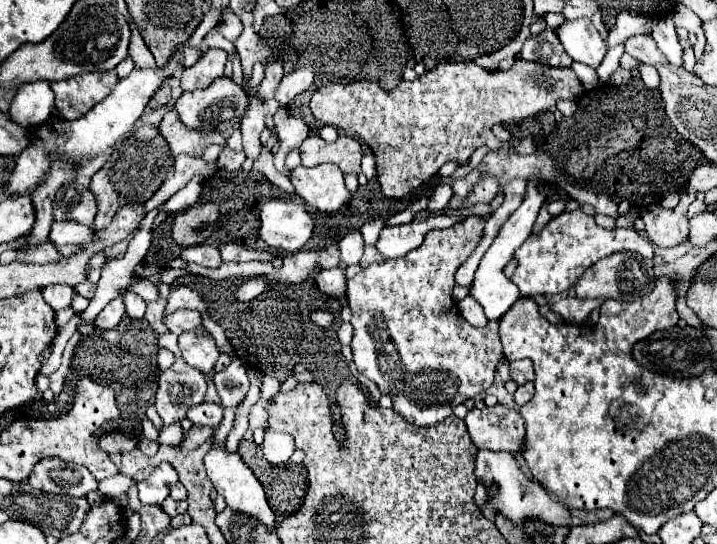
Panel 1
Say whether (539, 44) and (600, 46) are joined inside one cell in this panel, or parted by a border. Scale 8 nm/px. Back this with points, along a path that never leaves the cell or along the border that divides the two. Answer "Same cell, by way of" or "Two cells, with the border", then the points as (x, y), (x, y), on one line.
Two cells, with the border (554, 29), (555, 36), (558, 36), (558, 39), (560, 40), (562, 47), (566, 50), (566, 53), (570, 55), (573, 61)

